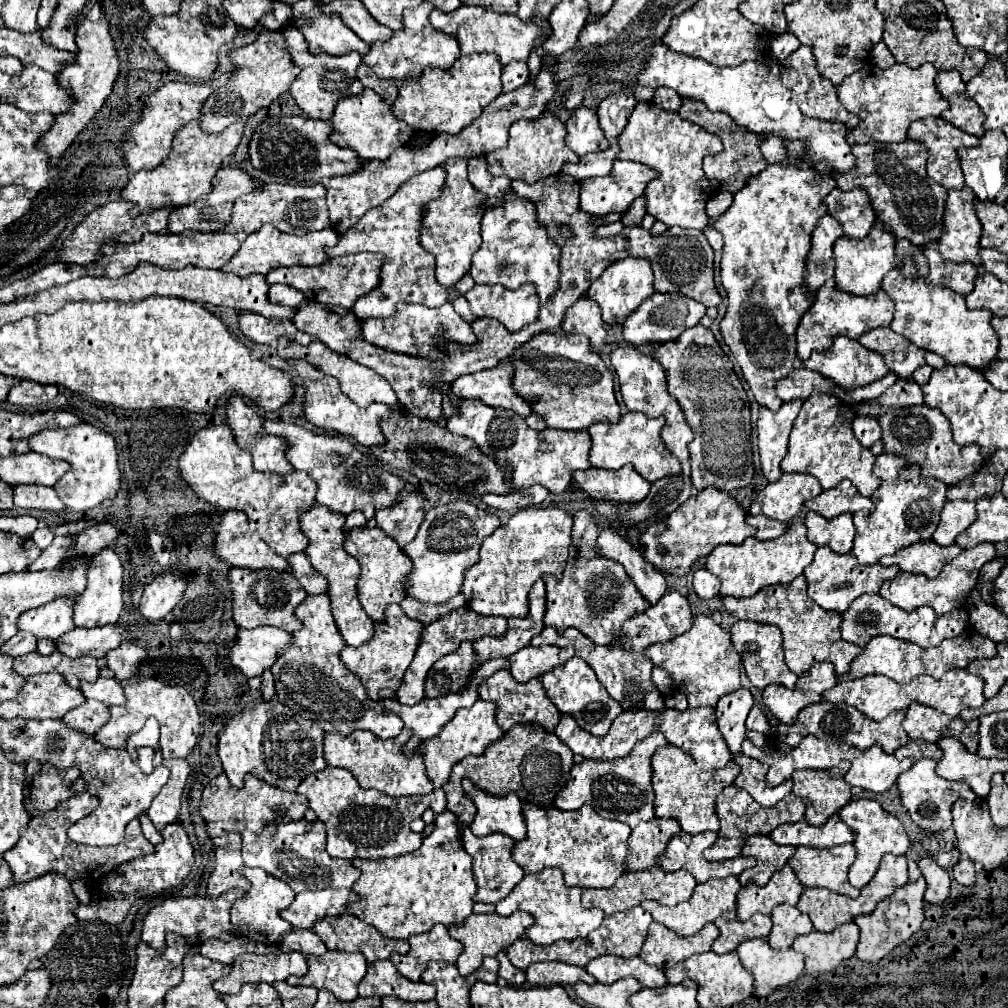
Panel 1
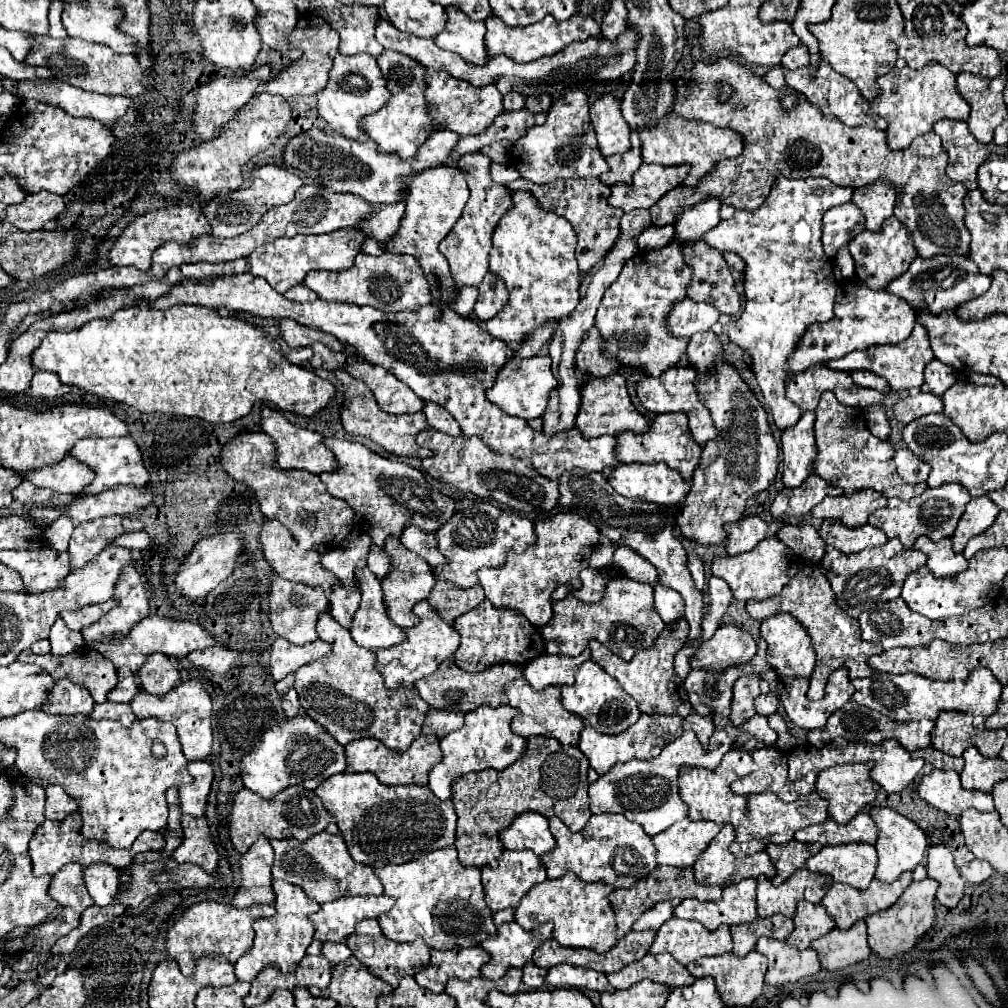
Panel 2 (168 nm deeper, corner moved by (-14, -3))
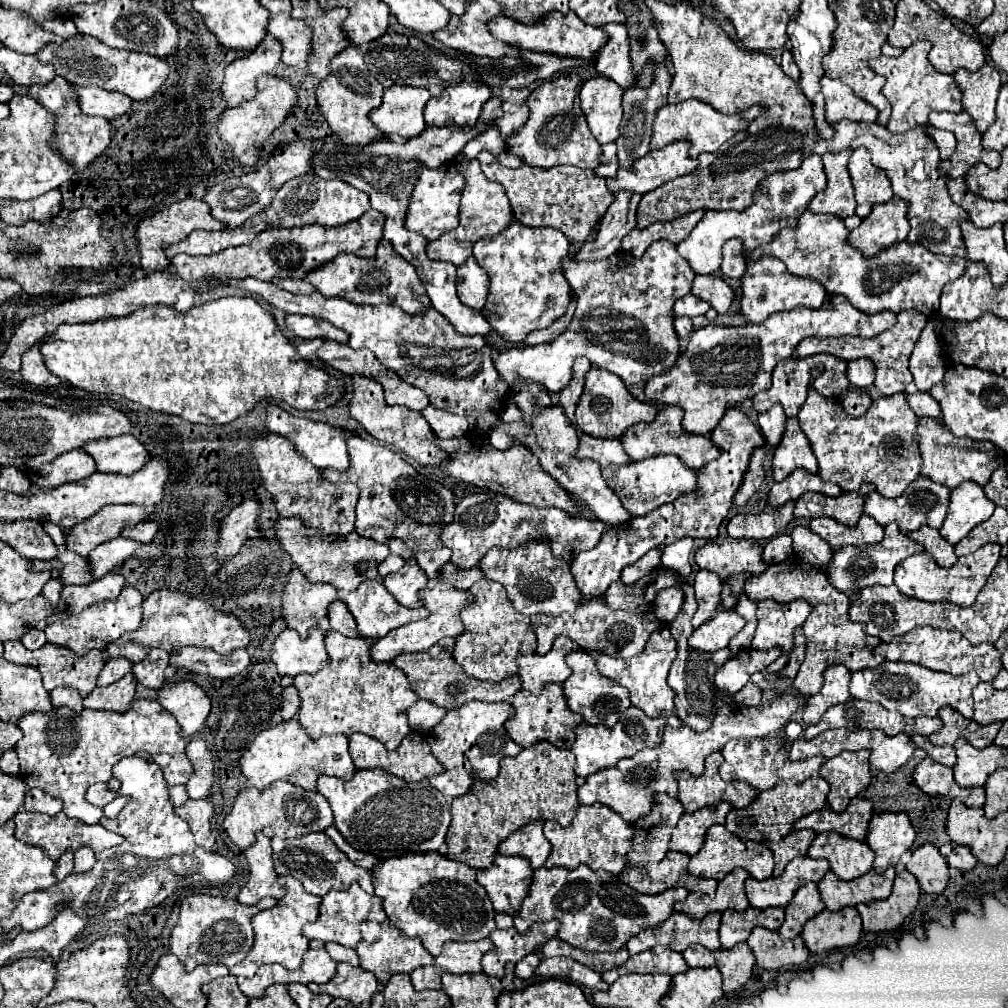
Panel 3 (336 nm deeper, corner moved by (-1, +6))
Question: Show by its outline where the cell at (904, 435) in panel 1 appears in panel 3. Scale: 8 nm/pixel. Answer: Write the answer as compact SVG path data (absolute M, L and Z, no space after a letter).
M925 416L917 418L917 446L923 458L921 474L929 476L933 482L945 484L947 488L957 488L961 482L977 482L979 486L985 486L995 470L995 466L1001 460L1001 450L995 452L995 446L991 442L977 442L971 438L955 438L941 422Z

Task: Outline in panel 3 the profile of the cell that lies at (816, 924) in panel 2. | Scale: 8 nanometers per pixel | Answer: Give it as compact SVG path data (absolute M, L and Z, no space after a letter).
M805 884L803 888L799 888L795 892L793 900L787 904L787 908L785 908L785 922L779 928L779 936L783 940L799 936L803 924L809 918L813 918L815 914L819 914L821 910L825 910L825 904L821 902L817 884Z

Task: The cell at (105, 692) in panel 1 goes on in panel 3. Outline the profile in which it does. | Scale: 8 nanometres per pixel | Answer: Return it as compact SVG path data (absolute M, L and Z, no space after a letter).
M111 658L107 660L107 664L103 666L99 678L97 678L97 686L109 686L115 684L117 680L121 680L125 674L131 672L131 662L125 658Z

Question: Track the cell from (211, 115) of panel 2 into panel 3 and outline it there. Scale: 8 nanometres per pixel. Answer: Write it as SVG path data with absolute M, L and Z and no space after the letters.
M265 36L261 44L247 56L233 60L225 68L221 94L227 108L233 108L255 94L255 80L259 74L269 74L281 58L281 44L273 36Z

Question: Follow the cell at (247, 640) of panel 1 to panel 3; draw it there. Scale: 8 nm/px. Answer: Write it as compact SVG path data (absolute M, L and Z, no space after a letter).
M325 626L319 630L313 630L305 640L299 638L295 630L283 630L271 648L271 660L277 666L277 672L283 676L297 676L303 672L317 672L325 662L329 662L329 656L325 652L323 644Z

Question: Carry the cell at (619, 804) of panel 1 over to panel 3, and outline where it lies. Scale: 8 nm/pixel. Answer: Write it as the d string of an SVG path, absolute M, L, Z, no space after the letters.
M781 694L771 704L763 706L743 706L743 704L723 704L717 712L717 718L713 720L713 726L705 732L695 732L689 726L671 728L665 726L663 740L659 746L643 748L631 758L621 758L613 768L603 768L595 774L589 774L585 784L577 788L579 804L605 804L621 814L623 820L629 824L635 824L643 818L647 818L653 808L657 806L657 794L669 794L671 798L677 798L677 780L673 778L675 770L689 770L691 774L703 772L703 760L707 754L721 750L729 740L733 738L763 738L767 734L777 732L783 728L791 714L799 708L799 696L793 694Z

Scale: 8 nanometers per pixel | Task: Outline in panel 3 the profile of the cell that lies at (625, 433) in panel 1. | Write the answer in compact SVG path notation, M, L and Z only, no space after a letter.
M665 406L657 412L655 420L645 424L635 424L631 426L625 434L621 434L621 444L627 452L627 456L631 460L645 460L657 454L675 454L677 458L681 458L681 462L693 470L705 466L707 462L717 458L717 448L711 444L711 440L707 436L695 436L689 434L687 430L683 430L681 426L681 418L683 418L683 410L679 406Z

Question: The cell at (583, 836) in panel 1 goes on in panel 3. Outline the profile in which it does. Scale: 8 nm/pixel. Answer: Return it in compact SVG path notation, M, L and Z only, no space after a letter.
M591 804L579 806L573 822L563 828L555 820L543 822L543 830L547 840L551 842L553 850L545 862L545 868L577 868L579 864L587 864L591 870L605 870L611 874L621 874L629 864L629 852L633 850L633 826L625 822L615 810L609 810L605 804Z

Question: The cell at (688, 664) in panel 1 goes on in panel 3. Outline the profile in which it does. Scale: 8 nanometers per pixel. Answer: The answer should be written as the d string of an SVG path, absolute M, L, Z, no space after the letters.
M725 610L715 614L709 622L701 624L693 630L689 638L689 646L703 652L717 652L729 646L729 640L745 626L745 620L735 610Z

